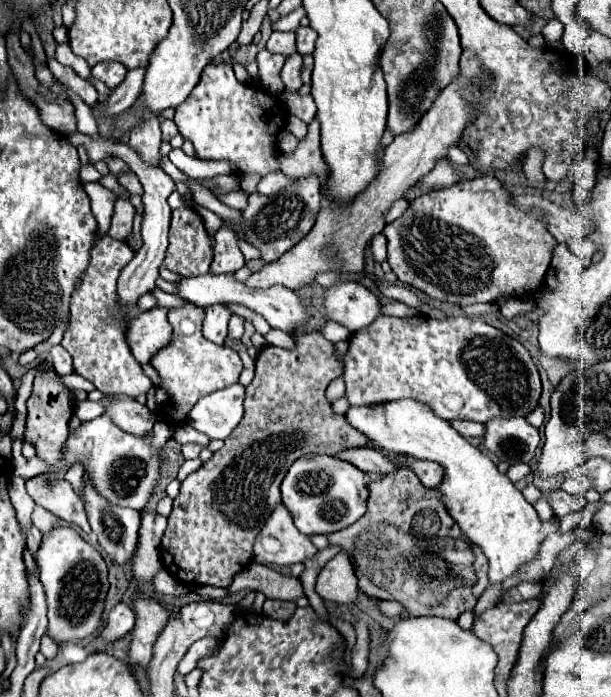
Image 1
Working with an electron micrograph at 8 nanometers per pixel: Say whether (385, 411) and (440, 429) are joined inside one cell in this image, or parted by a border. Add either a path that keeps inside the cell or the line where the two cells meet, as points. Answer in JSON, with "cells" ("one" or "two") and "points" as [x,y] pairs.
{"cells":"one","points":[[413,425]]}

